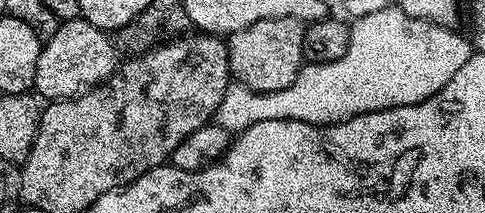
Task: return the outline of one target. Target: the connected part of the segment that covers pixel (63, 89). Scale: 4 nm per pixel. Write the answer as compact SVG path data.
M81 16L75 17L73 21L61 21L58 31L54 31L49 41L40 46L38 67L34 71L35 92L48 101L79 97L95 85L101 85L116 72L116 57L118 50L113 38L105 30L94 27Z

